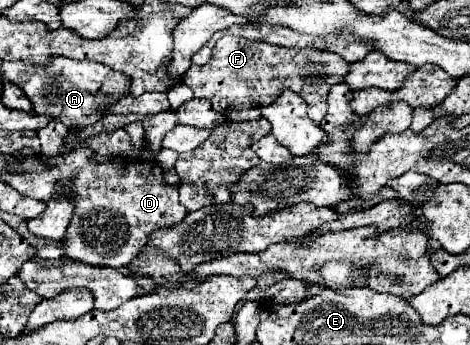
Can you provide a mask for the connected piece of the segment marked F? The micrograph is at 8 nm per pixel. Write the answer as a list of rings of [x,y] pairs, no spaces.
[[[223,35],[213,47],[211,61],[207,65],[191,65],[183,75],[183,83],[193,89],[195,97],[211,101],[211,107],[221,115],[233,109],[271,105],[285,89],[291,89],[303,97],[309,105],[309,117],[319,123],[327,111],[329,87],[341,83],[347,69],[349,63],[329,51],[287,49],[265,41]]]

